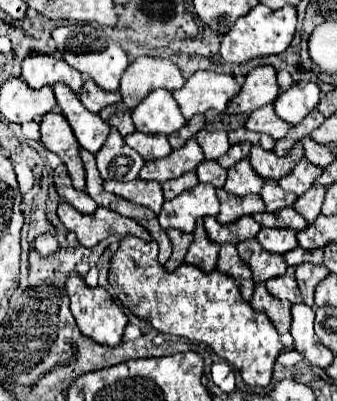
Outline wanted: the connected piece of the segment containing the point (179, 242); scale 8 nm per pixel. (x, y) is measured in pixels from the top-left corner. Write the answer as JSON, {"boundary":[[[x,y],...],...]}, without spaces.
{"boundary":[[[173,228],[173,230],[167,230],[167,234],[169,234],[171,244],[173,244],[173,254],[171,254],[171,258],[167,260],[165,268],[167,268],[169,272],[173,272],[179,264],[183,264],[183,258],[185,258],[185,252],[187,252],[191,240],[193,240],[193,234],[185,234],[185,232],[175,230],[175,228]]]}

